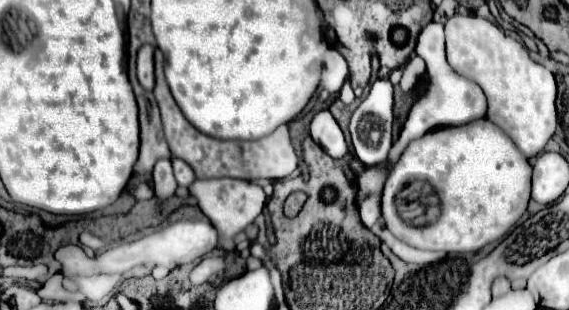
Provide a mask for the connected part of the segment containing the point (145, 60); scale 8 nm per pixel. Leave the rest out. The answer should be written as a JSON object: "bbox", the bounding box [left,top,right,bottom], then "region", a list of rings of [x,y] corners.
{"bbox":[137,44,155,90],"region":[[[145,44],[137,54],[137,78],[141,80],[141,86],[149,88],[149,90],[153,90],[153,86],[155,86],[153,52],[155,52],[155,46]]]}

